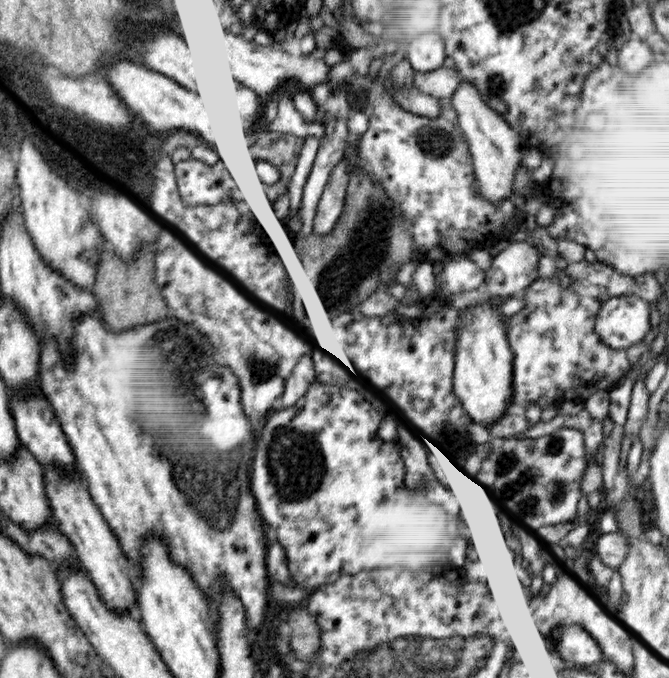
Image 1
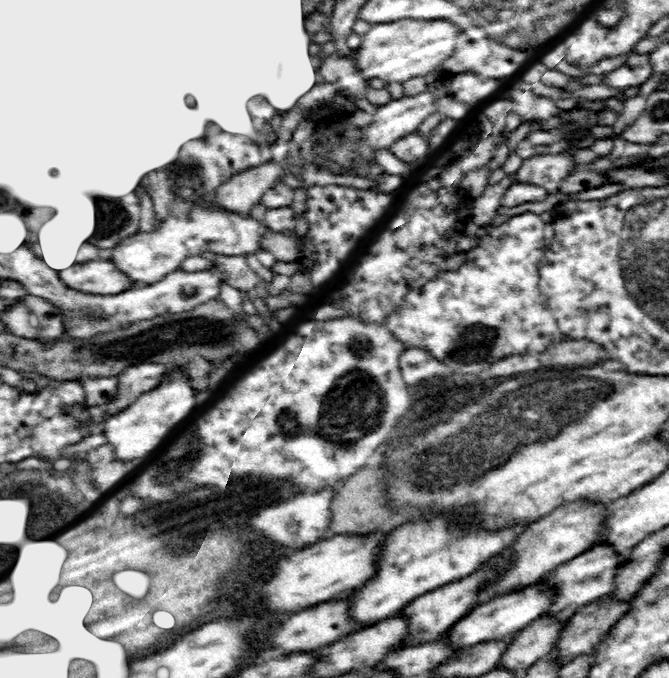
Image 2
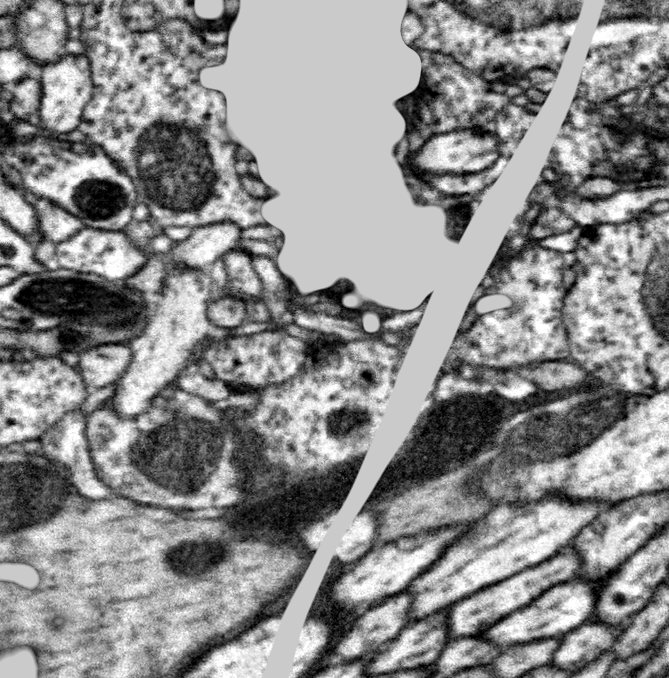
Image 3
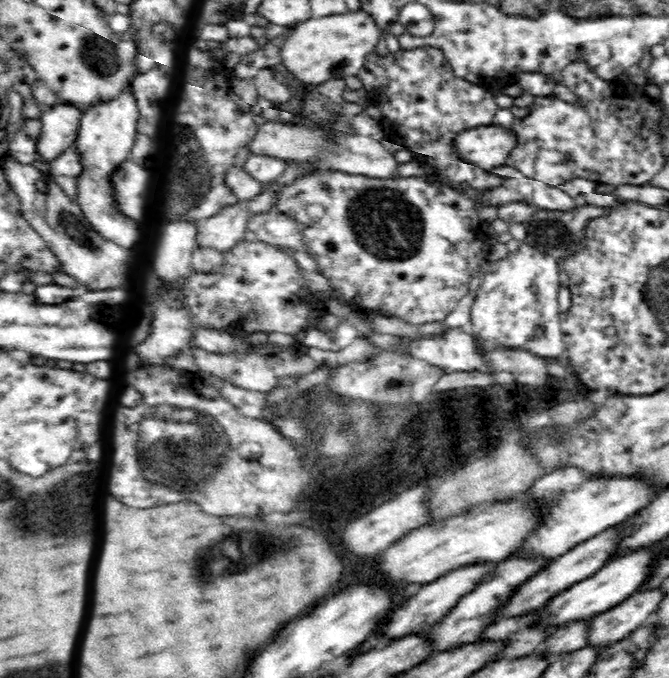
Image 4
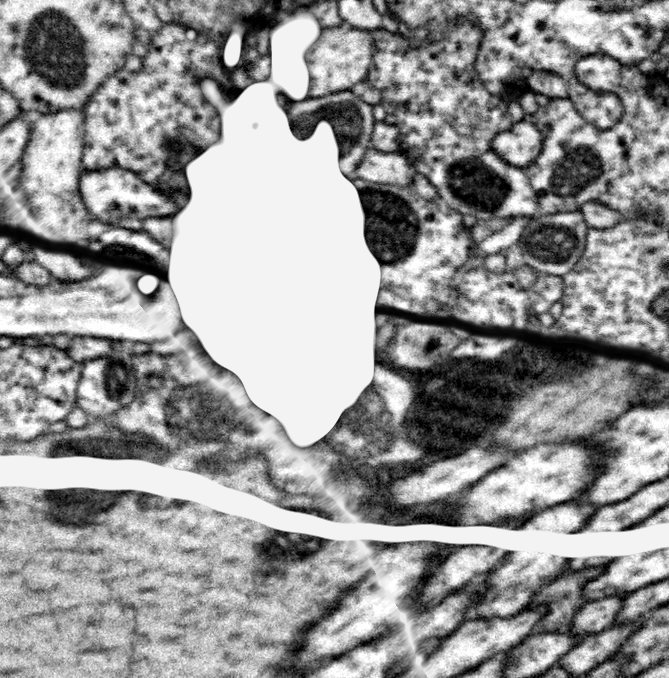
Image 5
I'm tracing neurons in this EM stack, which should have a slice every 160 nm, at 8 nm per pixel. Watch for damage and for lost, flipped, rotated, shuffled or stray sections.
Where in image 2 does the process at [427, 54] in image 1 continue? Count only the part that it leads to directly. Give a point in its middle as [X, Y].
[103, 278]

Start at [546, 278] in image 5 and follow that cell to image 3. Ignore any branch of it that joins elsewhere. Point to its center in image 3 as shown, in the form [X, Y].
[522, 325]

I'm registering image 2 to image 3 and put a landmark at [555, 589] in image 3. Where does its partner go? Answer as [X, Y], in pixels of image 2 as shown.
[547, 572]

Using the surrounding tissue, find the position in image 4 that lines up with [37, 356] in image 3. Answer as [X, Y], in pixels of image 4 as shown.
[92, 371]

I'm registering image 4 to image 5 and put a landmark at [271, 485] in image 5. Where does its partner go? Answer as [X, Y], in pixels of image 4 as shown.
[260, 502]

